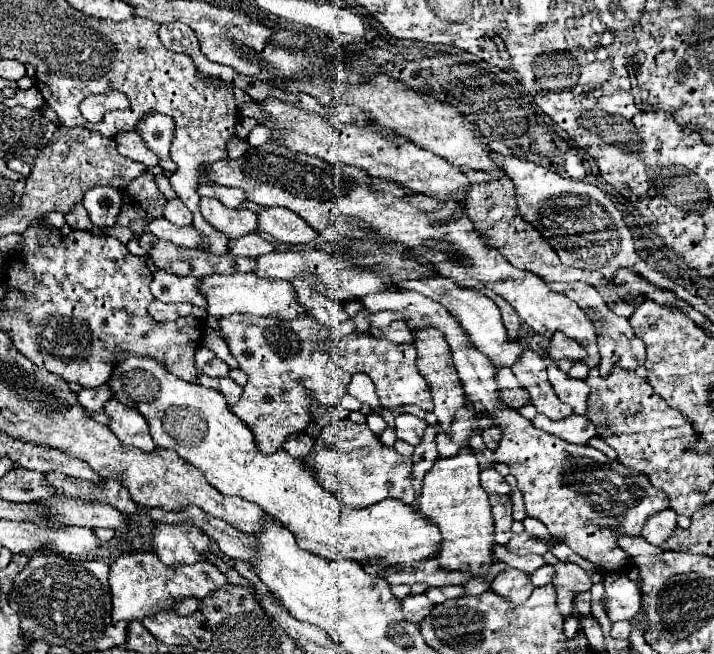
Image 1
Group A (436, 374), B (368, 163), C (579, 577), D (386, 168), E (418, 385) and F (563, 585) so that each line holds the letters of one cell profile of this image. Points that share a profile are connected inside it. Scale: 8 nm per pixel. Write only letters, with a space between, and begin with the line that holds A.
A
B D
C F
E

